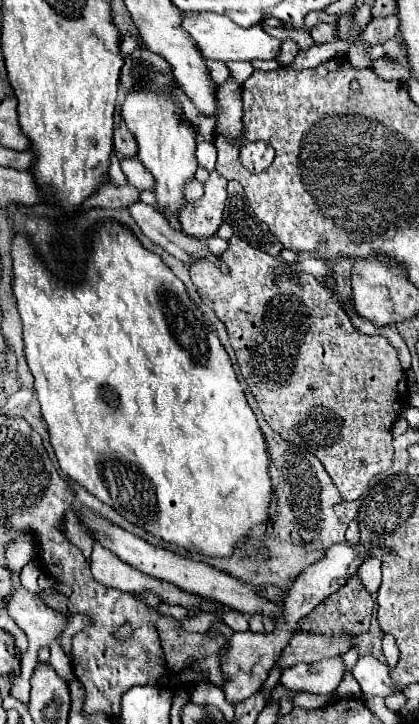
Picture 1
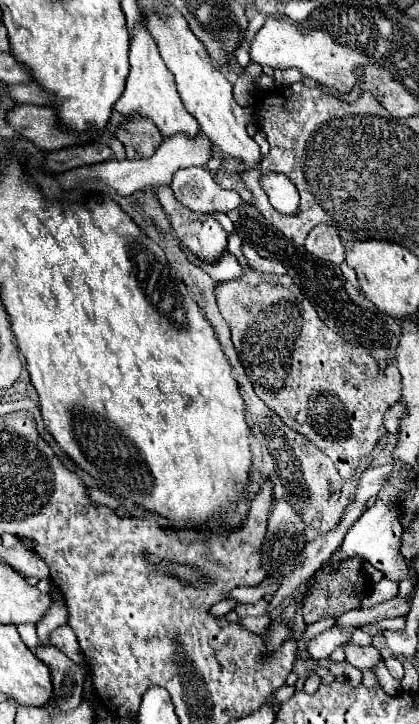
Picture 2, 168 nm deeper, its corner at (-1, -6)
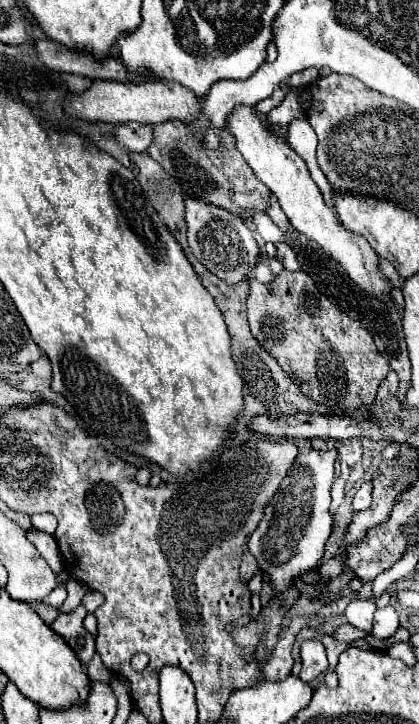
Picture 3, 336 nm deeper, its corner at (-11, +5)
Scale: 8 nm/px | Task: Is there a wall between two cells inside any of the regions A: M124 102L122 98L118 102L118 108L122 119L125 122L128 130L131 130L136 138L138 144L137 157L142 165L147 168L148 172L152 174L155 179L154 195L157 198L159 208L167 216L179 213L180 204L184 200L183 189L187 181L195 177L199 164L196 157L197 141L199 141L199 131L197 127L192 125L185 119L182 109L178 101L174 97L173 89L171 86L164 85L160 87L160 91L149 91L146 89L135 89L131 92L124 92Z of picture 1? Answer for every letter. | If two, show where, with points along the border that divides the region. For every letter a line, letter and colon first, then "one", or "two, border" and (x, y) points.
A: one

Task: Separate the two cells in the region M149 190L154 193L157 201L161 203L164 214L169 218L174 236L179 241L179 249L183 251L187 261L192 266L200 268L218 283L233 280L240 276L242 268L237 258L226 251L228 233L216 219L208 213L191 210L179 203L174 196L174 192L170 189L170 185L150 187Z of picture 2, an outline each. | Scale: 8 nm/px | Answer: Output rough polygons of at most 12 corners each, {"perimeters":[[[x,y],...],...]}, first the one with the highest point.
{"perimeters":[[[150,187],[174,236],[203,260],[221,257],[228,233],[208,213],[179,203]],[[178,245],[192,266],[218,283],[233,280],[242,268],[235,255],[223,252],[203,260]]]}

